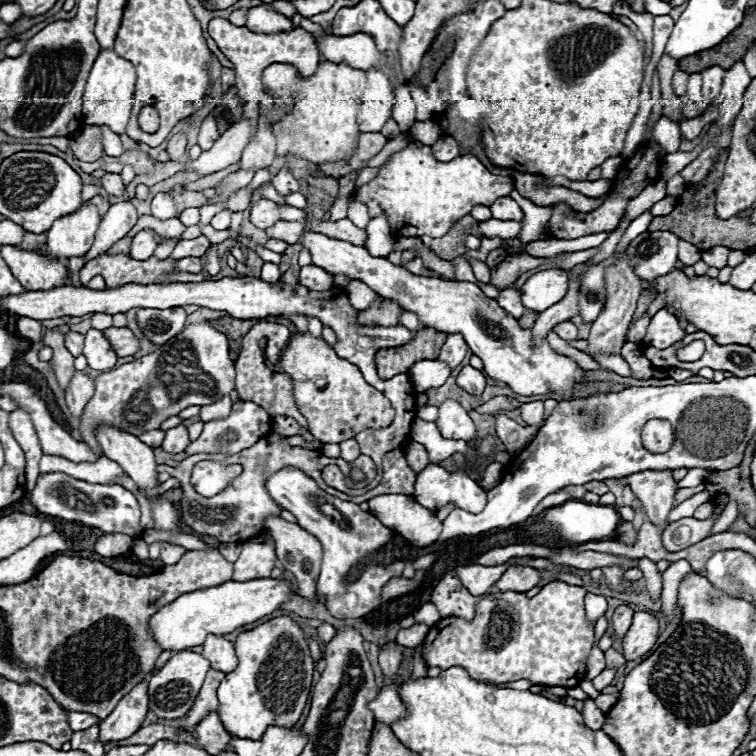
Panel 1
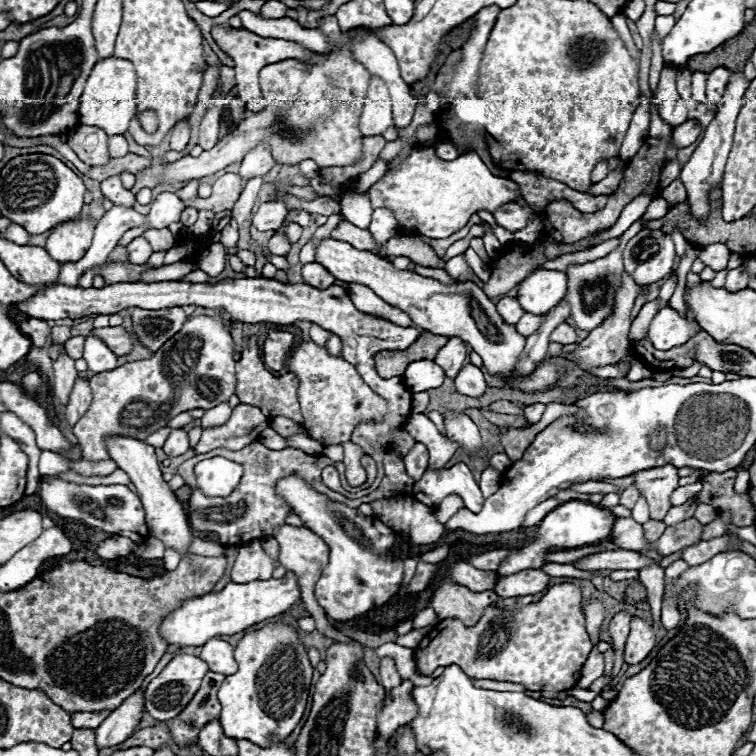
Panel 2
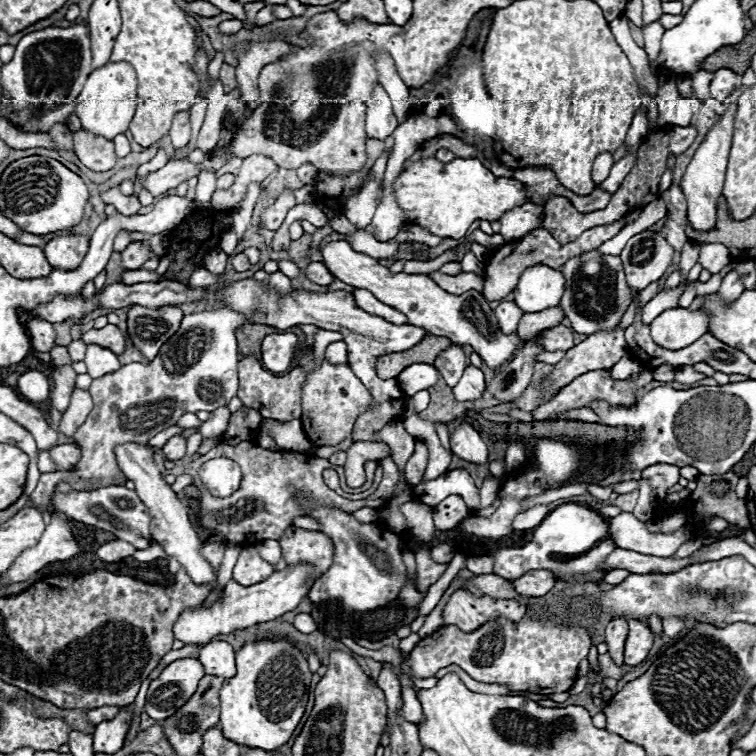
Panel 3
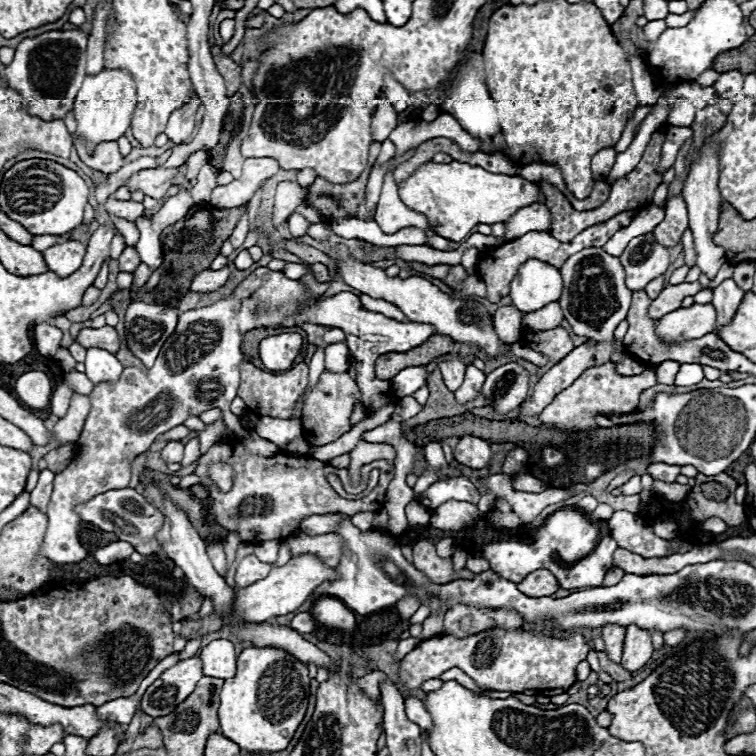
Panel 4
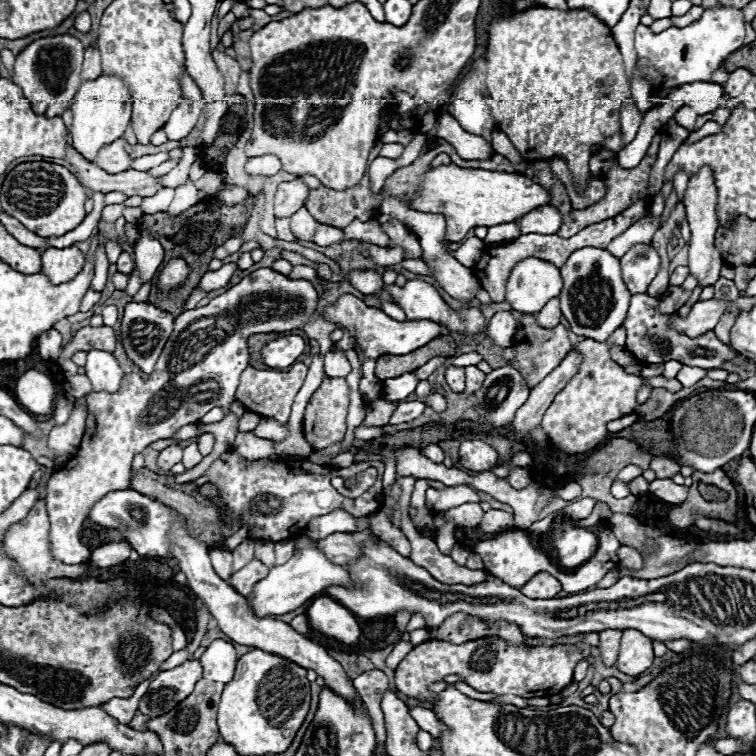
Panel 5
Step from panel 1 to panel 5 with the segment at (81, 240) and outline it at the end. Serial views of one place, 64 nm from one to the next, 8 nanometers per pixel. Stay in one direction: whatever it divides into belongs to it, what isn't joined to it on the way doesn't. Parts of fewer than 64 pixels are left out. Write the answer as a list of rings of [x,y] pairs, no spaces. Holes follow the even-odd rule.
[[[76,246],[68,248],[48,248],[42,252],[42,272],[52,280],[52,284],[62,284],[72,280],[84,266],[84,254]]]

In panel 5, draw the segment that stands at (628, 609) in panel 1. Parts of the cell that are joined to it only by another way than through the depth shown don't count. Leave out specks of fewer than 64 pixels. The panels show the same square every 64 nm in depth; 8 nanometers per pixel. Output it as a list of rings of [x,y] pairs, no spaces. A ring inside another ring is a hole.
[[[604,630],[600,632],[600,654],[602,654],[602,662],[606,666],[614,666],[618,660],[618,650],[620,650],[620,638],[622,632],[616,630]]]

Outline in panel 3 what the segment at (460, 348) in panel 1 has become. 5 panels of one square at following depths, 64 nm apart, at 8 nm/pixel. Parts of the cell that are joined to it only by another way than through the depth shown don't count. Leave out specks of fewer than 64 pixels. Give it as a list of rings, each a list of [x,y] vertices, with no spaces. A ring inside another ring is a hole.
[[[458,344],[448,346],[446,350],[442,350],[434,362],[434,366],[440,370],[442,378],[448,382],[448,386],[456,386],[456,382],[460,380],[464,368],[466,368],[466,356],[464,350]]]

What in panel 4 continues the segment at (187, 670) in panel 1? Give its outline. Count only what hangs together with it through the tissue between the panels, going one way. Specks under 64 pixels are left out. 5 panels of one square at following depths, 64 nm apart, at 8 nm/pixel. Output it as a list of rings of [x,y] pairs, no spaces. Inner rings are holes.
[[[186,658],[176,662],[172,668],[164,670],[158,680],[142,696],[142,712],[160,718],[174,712],[174,708],[184,702],[202,678],[202,662],[198,658]]]

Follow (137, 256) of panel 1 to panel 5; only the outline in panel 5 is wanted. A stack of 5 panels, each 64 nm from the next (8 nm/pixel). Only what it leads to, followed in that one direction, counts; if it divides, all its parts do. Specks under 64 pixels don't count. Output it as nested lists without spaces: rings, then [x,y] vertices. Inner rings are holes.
[[[122,252],[120,258],[118,258],[118,262],[116,262],[116,266],[118,266],[118,272],[130,274],[134,270],[134,258],[128,252]]]

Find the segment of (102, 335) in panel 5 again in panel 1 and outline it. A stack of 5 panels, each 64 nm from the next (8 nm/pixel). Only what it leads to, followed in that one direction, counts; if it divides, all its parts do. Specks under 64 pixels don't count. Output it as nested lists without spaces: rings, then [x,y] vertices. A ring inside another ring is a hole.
[[[106,328],[104,334],[108,336],[112,348],[116,350],[118,356],[134,356],[140,350],[138,338],[128,330],[128,328]]]

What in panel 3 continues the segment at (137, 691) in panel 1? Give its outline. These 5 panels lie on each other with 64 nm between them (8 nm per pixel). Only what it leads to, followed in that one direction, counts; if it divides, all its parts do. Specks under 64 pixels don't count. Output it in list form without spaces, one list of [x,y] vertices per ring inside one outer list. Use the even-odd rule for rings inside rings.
[[[132,708],[120,710],[112,720],[100,722],[94,728],[94,752],[112,754],[124,746],[126,734],[132,724]]]

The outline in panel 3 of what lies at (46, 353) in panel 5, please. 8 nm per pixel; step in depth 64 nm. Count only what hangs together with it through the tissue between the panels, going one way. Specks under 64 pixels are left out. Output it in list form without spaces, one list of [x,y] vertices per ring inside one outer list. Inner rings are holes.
[[[32,318],[32,320],[28,320],[26,328],[28,328],[28,334],[30,334],[30,338],[32,338],[32,348],[34,348],[34,350],[50,352],[50,350],[54,348],[54,338],[56,338],[56,334],[54,334],[54,328],[52,328],[50,322]]]

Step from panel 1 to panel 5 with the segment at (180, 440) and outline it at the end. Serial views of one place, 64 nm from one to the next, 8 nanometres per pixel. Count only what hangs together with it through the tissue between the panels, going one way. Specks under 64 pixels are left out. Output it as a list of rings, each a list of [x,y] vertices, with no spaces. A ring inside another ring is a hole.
[[[172,444],[168,448],[164,448],[158,456],[158,466],[162,470],[170,470],[174,464],[178,464],[182,460],[182,448],[178,444]]]

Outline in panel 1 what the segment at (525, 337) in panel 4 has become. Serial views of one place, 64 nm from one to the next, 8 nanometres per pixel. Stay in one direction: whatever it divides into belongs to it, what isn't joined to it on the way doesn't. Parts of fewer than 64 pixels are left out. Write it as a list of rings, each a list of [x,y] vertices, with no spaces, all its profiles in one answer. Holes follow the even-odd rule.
[[[564,320],[564,322],[556,324],[554,332],[556,332],[560,338],[564,338],[564,340],[574,340],[574,338],[576,338],[578,328],[576,328],[576,326],[574,326],[570,320]]]

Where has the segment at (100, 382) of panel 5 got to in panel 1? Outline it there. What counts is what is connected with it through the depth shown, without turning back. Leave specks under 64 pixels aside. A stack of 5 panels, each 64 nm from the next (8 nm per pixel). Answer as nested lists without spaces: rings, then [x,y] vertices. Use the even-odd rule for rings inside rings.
[[[88,330],[86,332],[86,346],[84,346],[84,356],[88,358],[88,366],[98,372],[112,370],[116,366],[116,352],[112,350],[108,338],[100,330]]]

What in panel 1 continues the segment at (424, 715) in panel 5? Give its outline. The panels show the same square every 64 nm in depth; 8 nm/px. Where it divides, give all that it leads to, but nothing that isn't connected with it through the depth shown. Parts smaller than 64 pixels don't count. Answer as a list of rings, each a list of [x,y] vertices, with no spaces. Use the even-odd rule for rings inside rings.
[[[384,686],[380,690],[380,694],[376,696],[376,700],[372,700],[368,706],[374,712],[376,720],[384,722],[384,724],[392,724],[398,718],[406,716],[406,708],[404,708],[404,704],[400,700],[398,686]]]

